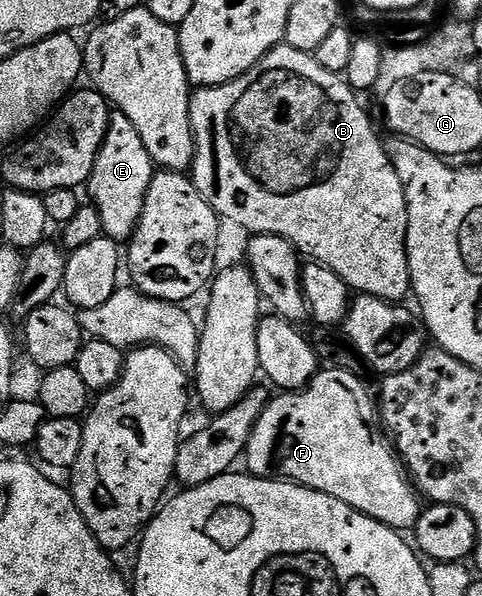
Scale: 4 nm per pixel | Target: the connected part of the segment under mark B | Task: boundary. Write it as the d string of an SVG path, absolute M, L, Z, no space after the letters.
M287 44L276 45L266 57L259 59L251 71L239 75L226 85L216 85L210 89L198 88L189 98L189 114L195 141L195 155L191 166L191 180L194 187L207 199L207 203L217 212L218 217L246 229L246 234L279 235L297 248L298 254L309 261L317 261L323 267L331 267L349 284L350 290L358 294L375 295L384 301L404 302L411 293L409 284L409 252L407 251L407 227L409 226L409 204L405 202L405 188L389 157L386 142L381 142L371 118L365 114L358 94L350 87L344 76L319 67L316 56L304 53Z

